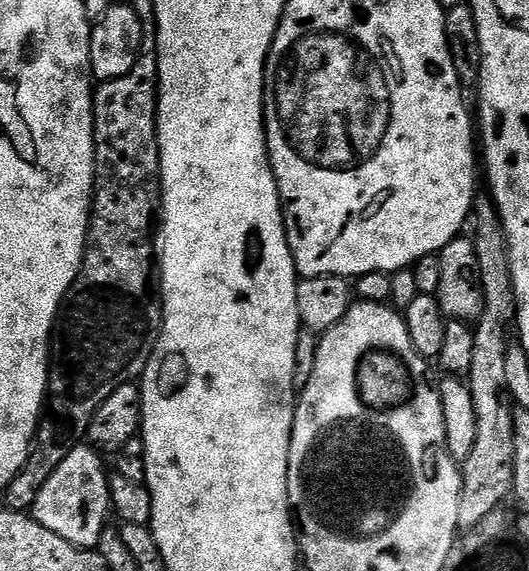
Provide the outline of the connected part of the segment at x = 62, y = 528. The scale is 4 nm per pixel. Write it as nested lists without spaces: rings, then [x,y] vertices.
[[[77,443],[72,447],[54,474],[46,478],[46,486],[38,490],[30,515],[46,526],[46,530],[58,534],[58,538],[66,538],[66,542],[79,548],[96,550],[100,547],[105,528],[110,524],[108,512],[110,516],[112,491],[108,488],[109,473],[104,473],[105,457],[95,447],[84,444]]]

